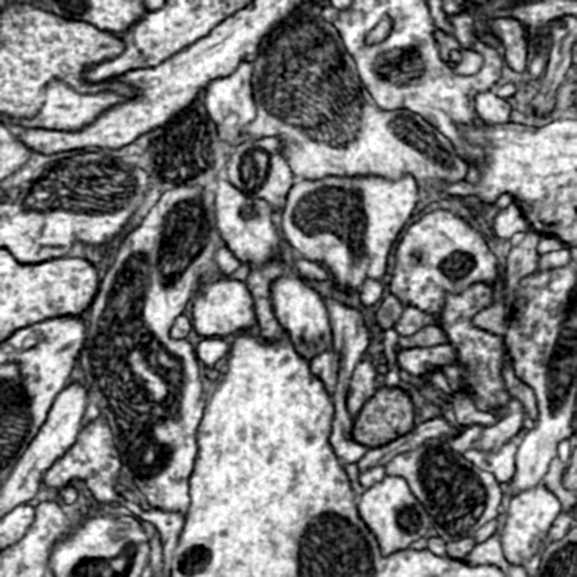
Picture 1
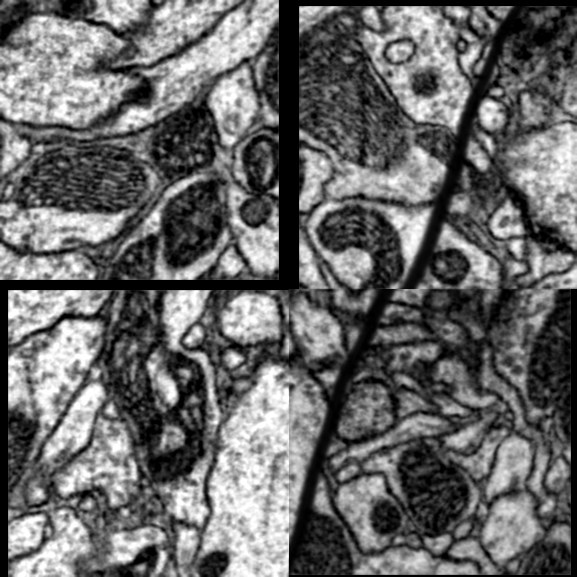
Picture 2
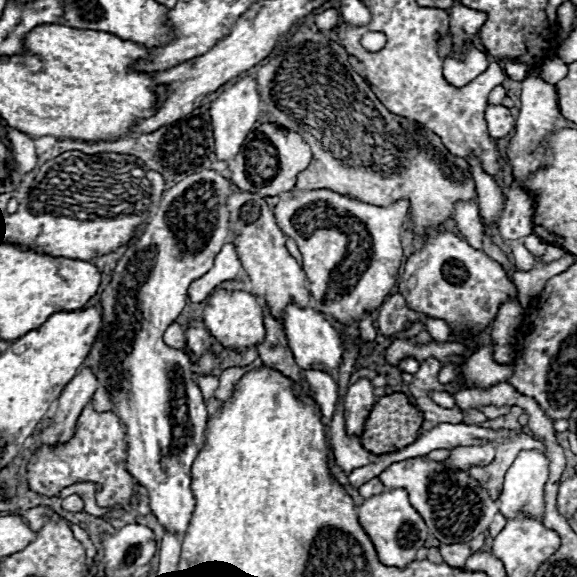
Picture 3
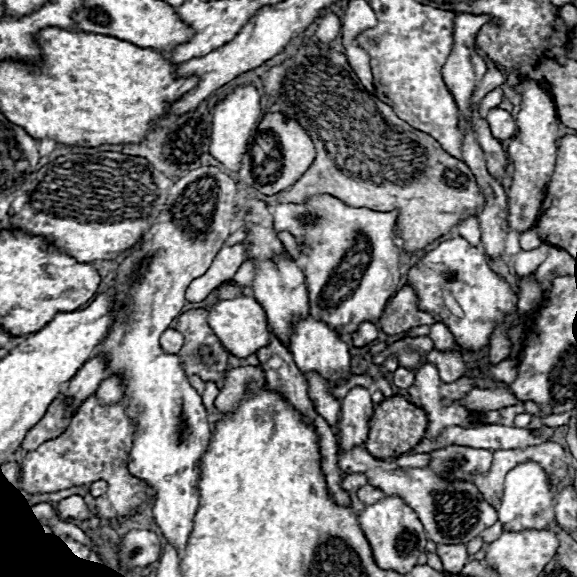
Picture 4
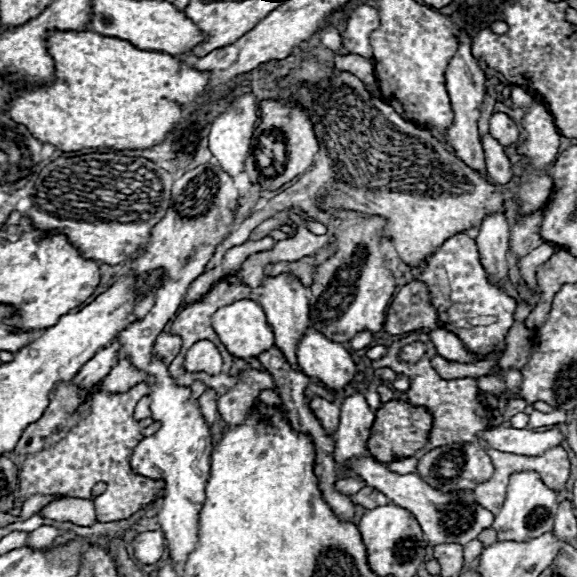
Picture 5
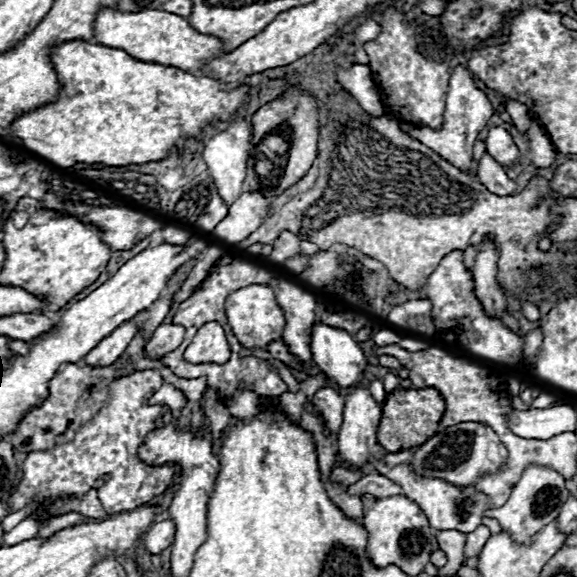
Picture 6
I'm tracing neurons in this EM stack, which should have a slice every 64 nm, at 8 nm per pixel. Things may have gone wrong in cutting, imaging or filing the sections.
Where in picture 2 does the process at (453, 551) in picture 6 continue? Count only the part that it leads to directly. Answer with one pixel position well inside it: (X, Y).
(437, 545)

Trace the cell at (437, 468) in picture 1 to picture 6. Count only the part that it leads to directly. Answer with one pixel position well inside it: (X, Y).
(448, 508)

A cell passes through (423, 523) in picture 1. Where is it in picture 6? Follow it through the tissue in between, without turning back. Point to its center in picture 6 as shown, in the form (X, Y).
(398, 533)

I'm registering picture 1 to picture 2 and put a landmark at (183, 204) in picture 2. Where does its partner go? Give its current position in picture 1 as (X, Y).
(181, 207)

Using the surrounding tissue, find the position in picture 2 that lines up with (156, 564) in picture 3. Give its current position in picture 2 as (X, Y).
(173, 569)

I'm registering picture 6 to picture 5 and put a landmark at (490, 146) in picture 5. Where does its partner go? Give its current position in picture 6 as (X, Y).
(486, 155)

